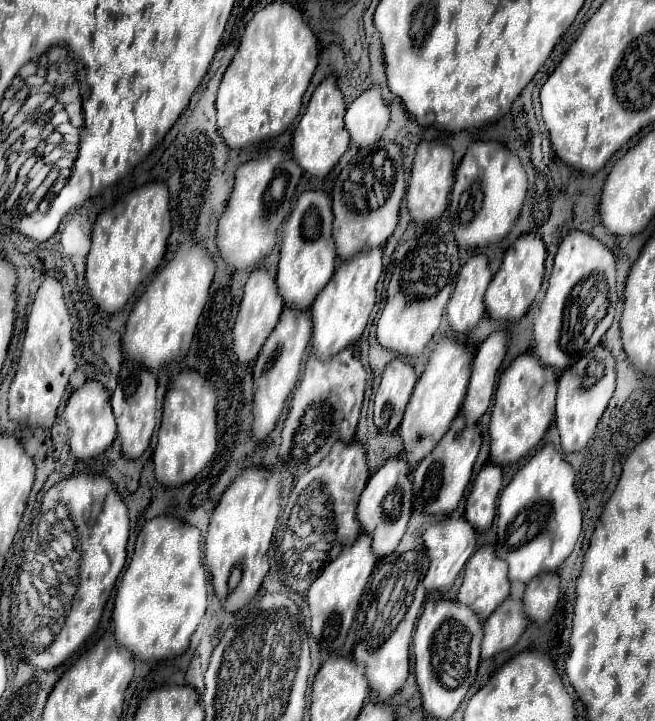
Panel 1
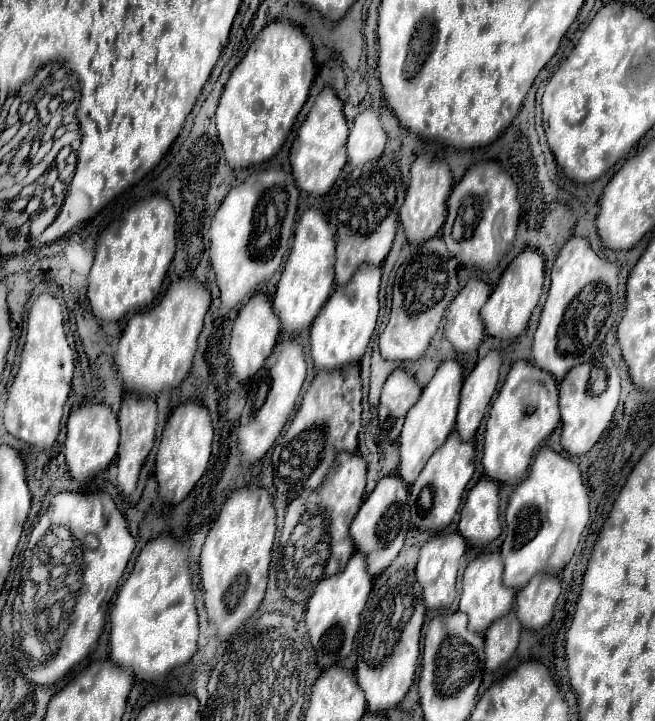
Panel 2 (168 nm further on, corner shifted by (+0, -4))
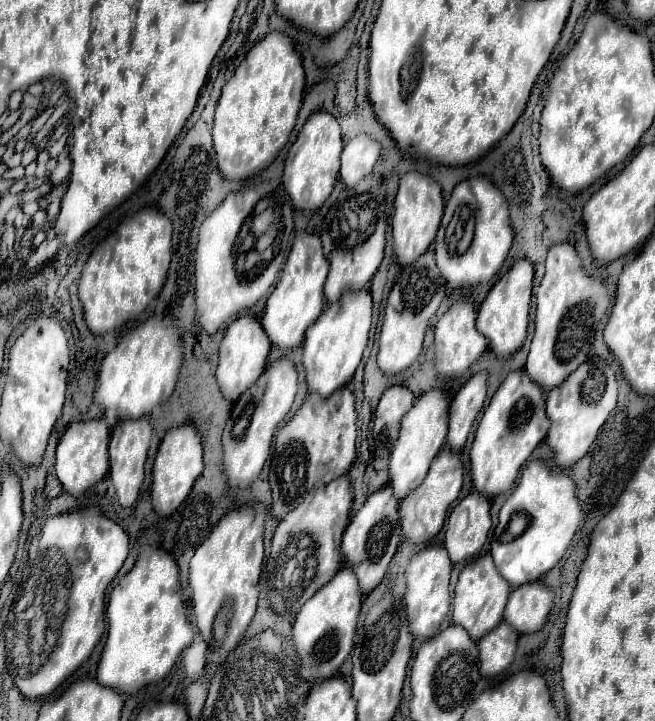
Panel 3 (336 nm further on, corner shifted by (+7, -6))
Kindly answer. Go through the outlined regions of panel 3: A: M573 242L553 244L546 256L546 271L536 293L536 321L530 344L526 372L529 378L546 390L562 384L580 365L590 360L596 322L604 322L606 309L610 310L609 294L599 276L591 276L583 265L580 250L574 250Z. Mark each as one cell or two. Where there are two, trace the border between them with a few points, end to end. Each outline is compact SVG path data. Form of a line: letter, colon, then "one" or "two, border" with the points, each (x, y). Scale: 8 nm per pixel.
A: one

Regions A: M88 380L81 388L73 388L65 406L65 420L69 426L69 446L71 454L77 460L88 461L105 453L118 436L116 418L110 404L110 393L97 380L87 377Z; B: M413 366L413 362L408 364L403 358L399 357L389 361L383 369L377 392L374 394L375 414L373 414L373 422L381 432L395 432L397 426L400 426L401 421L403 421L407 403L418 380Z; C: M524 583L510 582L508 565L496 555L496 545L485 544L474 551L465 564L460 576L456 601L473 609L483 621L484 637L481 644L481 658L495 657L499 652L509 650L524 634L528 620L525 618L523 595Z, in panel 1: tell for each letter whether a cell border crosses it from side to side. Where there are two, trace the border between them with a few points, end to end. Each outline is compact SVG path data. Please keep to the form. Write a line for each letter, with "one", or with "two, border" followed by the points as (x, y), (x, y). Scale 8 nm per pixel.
A: one
B: one
C: two, border (511, 582), (508, 595), (484, 621)

